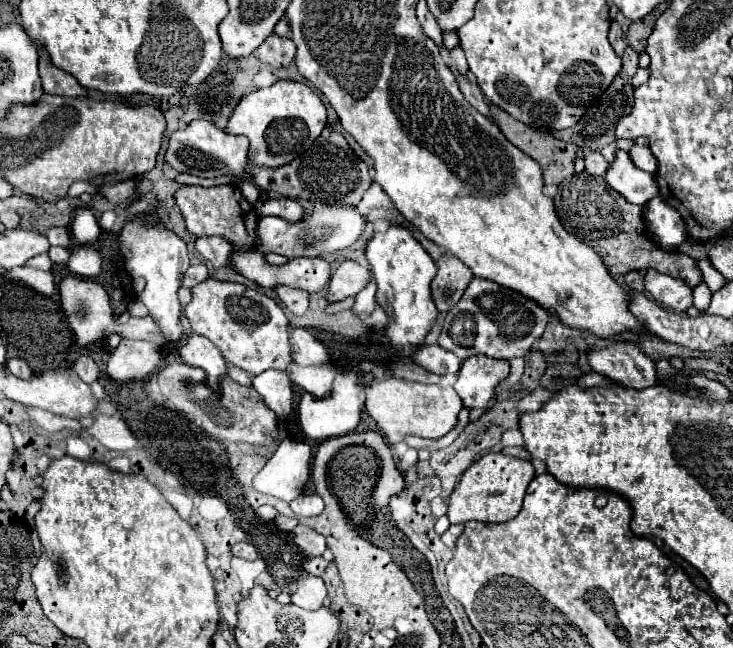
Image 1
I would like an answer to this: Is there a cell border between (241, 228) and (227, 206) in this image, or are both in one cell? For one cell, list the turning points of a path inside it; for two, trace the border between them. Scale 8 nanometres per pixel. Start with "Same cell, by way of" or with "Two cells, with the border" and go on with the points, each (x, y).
Same cell, by way of (233, 219)

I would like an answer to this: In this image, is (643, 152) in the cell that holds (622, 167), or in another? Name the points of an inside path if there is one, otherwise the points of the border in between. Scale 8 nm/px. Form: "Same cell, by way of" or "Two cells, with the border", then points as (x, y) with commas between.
Two cells, with the border (627, 152), (629, 158), (631, 158), (632, 160), (632, 163), (638, 169), (644, 170), (645, 172), (650, 173), (650, 175), (655, 176)

